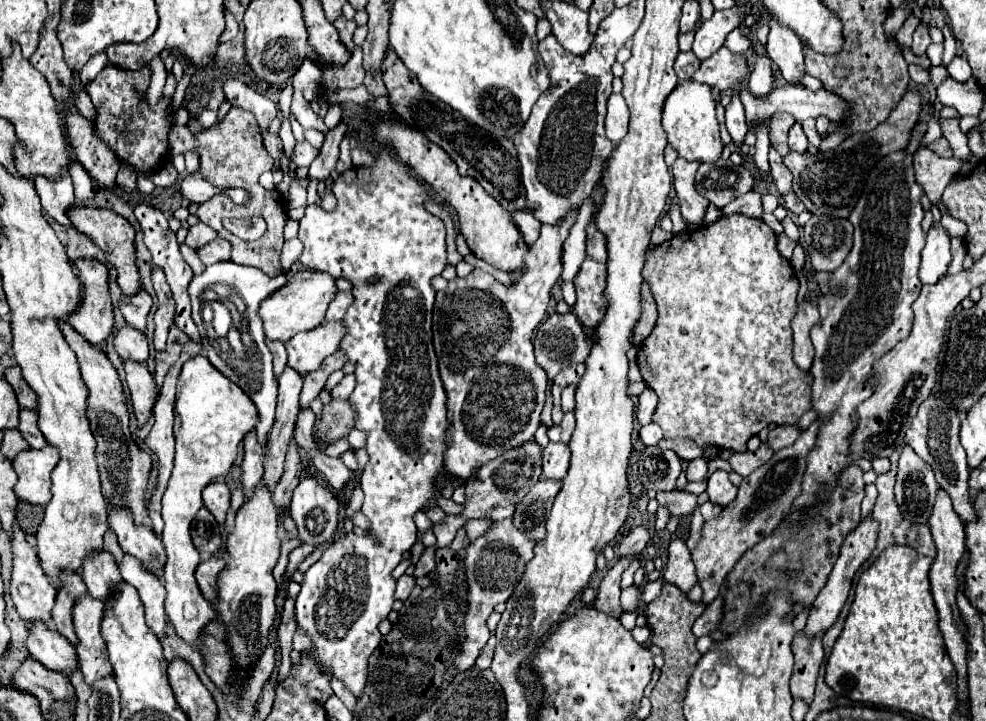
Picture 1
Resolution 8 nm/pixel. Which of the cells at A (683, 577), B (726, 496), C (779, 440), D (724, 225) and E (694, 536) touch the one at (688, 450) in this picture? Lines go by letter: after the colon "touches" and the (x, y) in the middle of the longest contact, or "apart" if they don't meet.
A: apart
B: apart
C: apart
D: touches (685, 437)
E: apart

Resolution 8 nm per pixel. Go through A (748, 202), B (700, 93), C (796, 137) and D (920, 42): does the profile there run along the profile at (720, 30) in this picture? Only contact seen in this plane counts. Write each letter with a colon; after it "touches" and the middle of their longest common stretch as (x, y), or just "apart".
A: apart
B: apart
C: apart
D: apart

